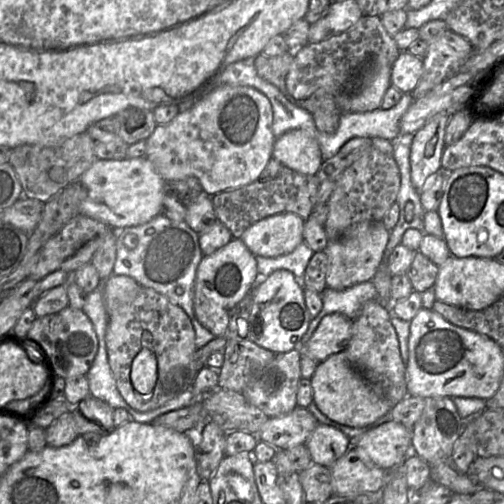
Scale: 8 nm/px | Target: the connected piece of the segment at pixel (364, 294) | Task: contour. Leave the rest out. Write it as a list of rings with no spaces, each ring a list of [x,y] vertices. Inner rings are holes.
[[[365,281],[344,290],[334,290],[327,287],[321,295],[323,301],[321,311],[316,317],[311,319],[306,333],[295,345],[295,349],[301,353],[304,352],[306,343],[323,317],[332,313],[341,313],[353,320],[358,316],[366,301],[378,299],[378,292],[372,281]]]

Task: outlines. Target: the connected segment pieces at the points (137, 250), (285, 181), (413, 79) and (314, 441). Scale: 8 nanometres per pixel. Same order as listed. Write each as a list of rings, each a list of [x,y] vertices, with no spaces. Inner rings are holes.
[[[163,214],[142,225],[113,230],[116,230],[117,247],[113,274],[132,277],[142,287],[155,290],[182,308],[193,324],[197,349],[213,340],[215,336],[200,324],[194,311],[196,272],[204,257],[199,245],[199,234],[185,221],[175,222]]]
[[[272,158],[254,182],[219,192],[212,196],[212,203],[217,220],[229,229],[233,238],[240,238],[254,223],[276,214],[294,213],[306,221],[315,207],[319,186],[317,175],[300,174]]]
[[[401,51],[392,65],[391,85],[400,92],[412,92],[423,73],[423,59],[408,51]]]
[[[319,423],[305,445],[309,450],[312,463],[331,467],[353,444],[342,431]]]

